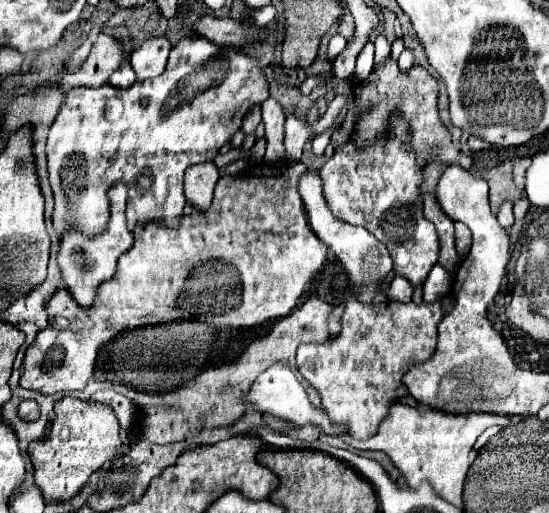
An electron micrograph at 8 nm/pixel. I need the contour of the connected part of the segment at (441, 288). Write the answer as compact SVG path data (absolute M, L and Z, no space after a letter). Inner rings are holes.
M439 263L429 271L427 281L423 283L423 301L439 301L449 291L449 271Z

